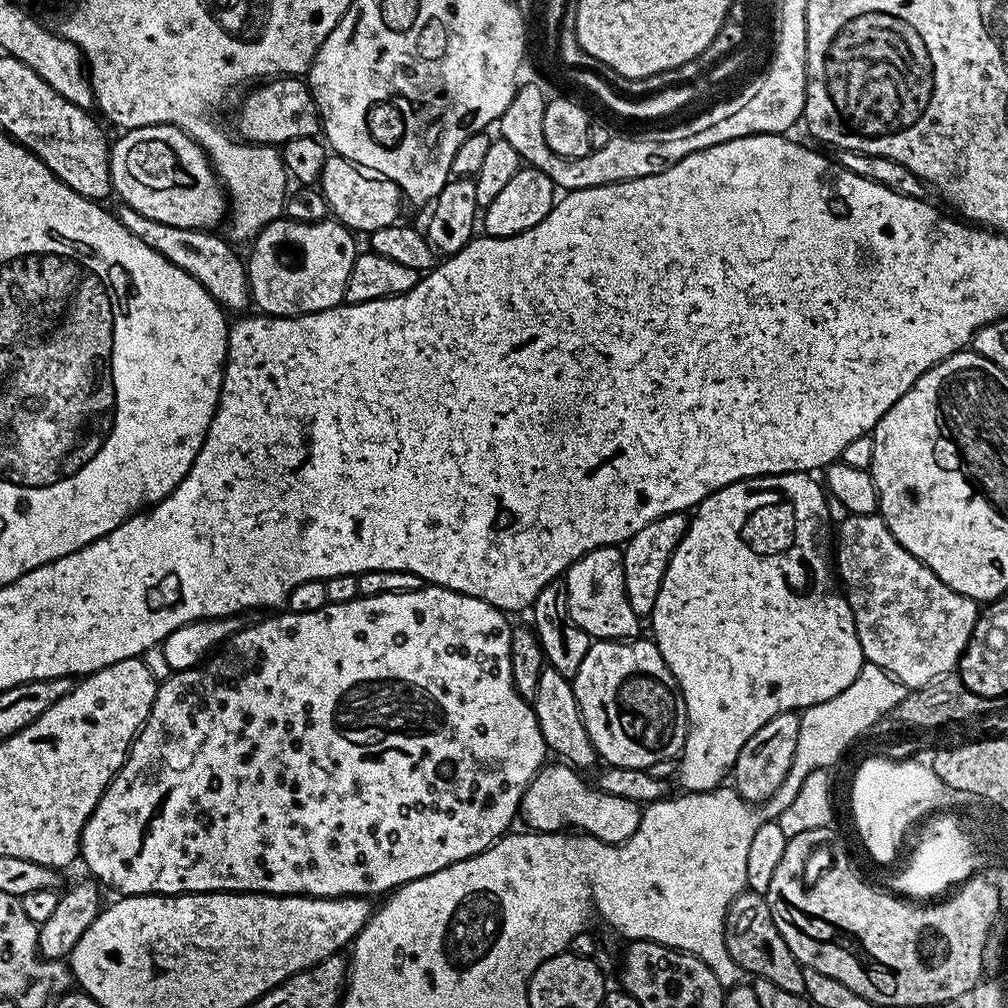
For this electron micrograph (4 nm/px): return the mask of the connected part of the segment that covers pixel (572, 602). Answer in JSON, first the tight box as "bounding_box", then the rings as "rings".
{"bounding_box":[563,547,642,640],"rings":[[[619,547],[599,548],[578,558],[563,577],[572,621],[592,640],[634,640],[641,635],[642,618],[634,614],[626,594],[624,554]]]}

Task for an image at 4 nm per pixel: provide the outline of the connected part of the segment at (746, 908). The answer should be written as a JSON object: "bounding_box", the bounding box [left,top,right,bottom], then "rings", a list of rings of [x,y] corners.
{"bounding_box":[724,890,805,995],"rings":[[[745,890],[734,898],[726,914],[724,937],[730,958],[734,958],[734,962],[738,962],[740,969],[749,977],[774,982],[780,989],[790,990],[790,994],[805,995],[804,966],[796,961],[790,946],[786,946],[786,938],[778,934],[778,926],[774,926],[768,901],[761,893]]]}

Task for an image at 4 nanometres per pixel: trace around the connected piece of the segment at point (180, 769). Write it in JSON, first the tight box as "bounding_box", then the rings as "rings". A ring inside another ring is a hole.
{"bounding_box":[80,586,546,900],"rings":[[[425,586],[425,587],[422,587],[422,588],[419,588],[419,589],[418,589],[418,590],[414,590],[414,591],[413,591],[413,592],[387,592],[387,593],[386,593],[386,594],[382,594],[382,595],[381,595],[381,596],[360,596],[360,597],[359,597],[359,598],[357,598],[357,599],[354,599],[354,600],[351,600],[351,601],[350,601],[350,602],[342,602],[342,603],[341,603],[341,604],[329,604],[329,603],[327,603],[327,604],[324,604],[324,605],[323,605],[323,606],[321,606],[321,608],[319,608],[319,609],[318,609],[318,610],[310,610],[310,614],[298,614],[298,613],[297,613],[297,612],[289,612],[289,611],[287,611],[287,610],[284,610],[284,611],[281,611],[281,612],[282,612],[282,614],[281,614],[281,616],[272,616],[272,617],[270,617],[270,618],[269,618],[269,620],[260,620],[260,621],[258,621],[258,622],[257,622],[257,624],[252,624],[252,625],[250,625],[250,626],[249,626],[249,628],[248,628],[248,625],[247,625],[247,626],[244,626],[244,627],[241,627],[241,629],[240,629],[240,631],[239,631],[239,632],[235,632],[235,633],[234,633],[234,634],[233,634],[233,636],[229,636],[229,637],[228,637],[228,639],[227,639],[227,640],[225,640],[225,641],[224,641],[224,643],[223,643],[223,645],[222,645],[222,647],[221,647],[221,648],[220,648],[220,649],[219,649],[219,651],[217,651],[217,652],[216,652],[216,653],[215,653],[215,654],[212,654],[212,655],[209,655],[209,656],[208,656],[208,657],[207,657],[207,659],[205,659],[205,660],[204,660],[204,661],[203,661],[203,662],[201,662],[201,663],[199,663],[199,664],[197,664],[197,665],[196,665],[196,667],[194,667],[194,668],[187,668],[187,669],[186,669],[186,670],[182,670],[182,671],[181,671],[181,672],[173,672],[173,673],[172,673],[172,675],[171,675],[171,676],[169,676],[169,677],[168,677],[168,679],[167,679],[167,680],[165,680],[165,681],[163,681],[163,683],[161,683],[161,684],[160,684],[160,685],[159,685],[159,687],[157,687],[157,689],[156,689],[156,697],[155,697],[155,698],[154,698],[154,702],[153,702],[153,703],[152,703],[152,709],[151,709],[151,710],[150,710],[150,714],[149,714],[149,715],[148,715],[148,718],[147,718],[147,720],[145,720],[145,722],[144,722],[144,727],[143,727],[143,728],[141,728],[141,729],[140,729],[140,731],[139,731],[139,732],[137,732],[137,733],[136,733],[136,739],[135,739],[135,740],[133,740],[133,742],[132,742],[132,747],[131,747],[131,748],[129,748],[129,750],[128,750],[128,757],[127,757],[127,758],[126,758],[126,759],[125,759],[125,760],[124,760],[124,764],[123,764],[123,766],[121,766],[121,768],[120,768],[120,770],[119,770],[119,772],[117,772],[117,774],[116,774],[116,777],[115,777],[115,778],[114,778],[114,779],[112,779],[112,780],[111,780],[111,781],[110,781],[110,782],[109,782],[109,784],[108,784],[108,789],[106,789],[106,790],[105,790],[105,792],[104,792],[104,793],[103,793],[103,794],[102,794],[102,798],[101,798],[101,799],[100,799],[100,801],[99,801],[99,802],[98,802],[98,806],[97,806],[97,807],[96,807],[96,808],[95,808],[95,810],[94,810],[94,811],[92,811],[92,813],[91,813],[91,814],[90,814],[90,818],[89,818],[89,819],[88,819],[88,821],[87,821],[87,822],[86,822],[86,826],[85,826],[85,827],[84,827],[84,829],[83,829],[83,830],[82,830],[82,834],[81,834],[81,835],[80,835],[80,856],[81,856],[81,857],[82,857],[82,864],[83,864],[83,860],[84,860],[84,864],[85,864],[85,866],[86,866],[86,867],[88,867],[88,868],[89,868],[89,870],[90,870],[90,871],[92,871],[92,872],[93,872],[93,873],[92,873],[92,872],[89,872],[89,873],[91,873],[91,875],[92,875],[92,876],[93,876],[93,877],[95,877],[95,879],[96,879],[96,880],[97,880],[97,881],[99,881],[99,883],[100,883],[100,884],[101,884],[101,885],[104,885],[104,886],[105,886],[105,884],[109,884],[109,886],[110,886],[110,887],[112,887],[112,888],[113,888],[113,890],[114,890],[114,891],[116,891],[116,894],[123,894],[123,895],[125,895],[125,896],[151,896],[151,895],[153,895],[153,894],[155,894],[155,895],[157,895],[157,896],[182,896],[182,895],[185,895],[185,894],[191,894],[191,893],[193,893],[193,892],[262,892],[262,893],[265,893],[265,894],[267,894],[267,895],[270,895],[270,896],[321,896],[321,897],[322,897],[322,898],[323,898],[323,899],[324,899],[324,900],[335,900],[335,899],[337,899],[337,898],[339,898],[339,897],[341,897],[341,896],[362,896],[362,897],[365,897],[365,898],[376,898],[376,895],[378,895],[378,894],[379,894],[379,892],[384,892],[384,893],[383,893],[383,894],[388,894],[388,893],[391,893],[391,892],[392,892],[392,891],[393,891],[393,890],[395,890],[395,889],[397,889],[397,888],[401,888],[401,887],[402,887],[402,885],[404,885],[404,884],[409,884],[409,883],[410,883],[410,881],[412,881],[412,880],[417,880],[417,879],[418,879],[418,878],[422,878],[422,877],[423,877],[423,876],[429,876],[429,875],[430,875],[430,874],[434,874],[434,873],[435,873],[435,872],[437,872],[437,871],[438,871],[438,870],[442,870],[442,869],[443,869],[443,868],[445,868],[445,867],[446,867],[446,866],[450,866],[450,865],[451,865],[451,864],[453,864],[453,863],[454,863],[454,862],[462,862],[462,861],[463,861],[463,860],[465,860],[465,859],[466,859],[466,858],[470,858],[470,857],[471,857],[471,856],[476,856],[476,855],[478,855],[478,853],[479,853],[479,852],[481,852],[481,851],[482,851],[482,850],[486,850],[486,849],[487,849],[487,848],[488,848],[488,847],[489,847],[489,846],[491,846],[491,844],[494,844],[494,843],[496,843],[496,841],[497,841],[497,840],[499,840],[499,839],[500,839],[500,837],[501,837],[501,836],[503,836],[503,835],[505,835],[505,833],[507,833],[507,832],[508,832],[508,831],[509,831],[509,829],[511,829],[511,828],[512,828],[512,827],[513,827],[513,824],[512,824],[512,819],[514,819],[514,818],[515,818],[515,819],[517,819],[517,816],[518,816],[518,813],[519,813],[519,811],[520,811],[520,799],[522,799],[522,797],[524,797],[524,791],[525,791],[525,790],[526,790],[526,786],[527,786],[527,785],[528,785],[528,784],[529,784],[529,783],[530,783],[530,782],[531,782],[531,781],[532,781],[532,780],[533,780],[533,778],[535,778],[535,777],[536,777],[536,773],[537,773],[537,772],[539,772],[539,771],[540,771],[540,769],[541,769],[541,768],[543,768],[543,767],[544,767],[544,765],[545,765],[545,763],[546,763],[546,745],[545,745],[545,742],[544,742],[544,739],[543,739],[543,738],[542,738],[542,730],[541,730],[541,729],[540,729],[540,727],[539,727],[539,726],[538,726],[538,718],[537,718],[537,717],[536,717],[536,711],[535,711],[535,710],[533,710],[533,709],[532,709],[532,706],[531,706],[531,703],[529,703],[529,701],[526,701],[526,700],[524,700],[524,699],[522,699],[522,697],[521,697],[521,696],[520,696],[520,695],[519,695],[519,694],[518,694],[518,690],[517,690],[517,689],[516,689],[516,687],[514,687],[514,686],[513,686],[513,684],[512,684],[512,675],[511,675],[511,674],[510,674],[510,654],[511,654],[511,653],[512,653],[512,647],[511,647],[511,646],[510,646],[510,638],[511,638],[511,637],[512,637],[512,629],[513,629],[513,625],[512,625],[512,624],[511,624],[511,623],[509,623],[509,624],[508,624],[508,620],[509,620],[509,617],[508,617],[508,616],[507,616],[507,615],[505,615],[505,613],[503,613],[503,612],[501,612],[501,611],[500,611],[500,609],[498,609],[498,608],[495,608],[495,607],[494,607],[494,606],[490,606],[490,602],[486,602],[486,601],[485,601],[485,600],[479,600],[479,599],[478,599],[478,598],[474,598],[474,597],[473,597],[473,596],[467,596],[467,595],[466,595],[466,594],[465,594],[465,592],[455,592],[455,591],[454,591],[454,590],[450,590],[450,589],[449,589],[449,588],[438,588],[438,587],[435,587],[435,586]]]}

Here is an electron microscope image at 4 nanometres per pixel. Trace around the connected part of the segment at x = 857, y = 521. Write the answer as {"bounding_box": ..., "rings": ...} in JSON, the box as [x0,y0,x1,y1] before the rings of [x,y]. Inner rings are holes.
{"bounding_box":[834,514,978,690],"rings":[[[849,514],[835,531],[834,568],[854,614],[858,642],[862,646],[865,661],[886,670],[908,690],[924,688],[933,680],[949,675],[959,665],[964,647],[972,637],[978,619],[977,601],[946,586],[946,582],[942,582],[942,578],[938,578],[938,574],[930,570],[930,566],[914,558],[914,554],[910,554],[910,550],[906,550],[900,545],[898,538],[894,538],[891,530],[884,525],[884,517],[879,514]]]}

